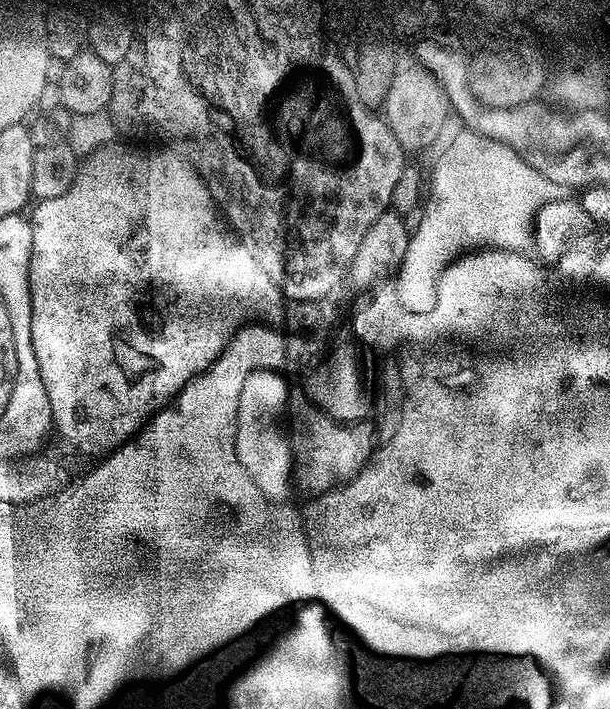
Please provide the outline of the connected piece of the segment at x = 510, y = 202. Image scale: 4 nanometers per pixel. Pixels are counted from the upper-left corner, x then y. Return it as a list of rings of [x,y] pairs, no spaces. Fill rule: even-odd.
[[[464,130],[441,154],[432,176],[430,172],[426,199],[422,204],[425,213],[419,231],[408,238],[404,262],[398,269],[400,277],[396,280],[394,295],[399,298],[400,305],[410,314],[426,314],[426,310],[431,310],[436,297],[438,274],[452,263],[454,254],[475,249],[477,246],[487,246],[492,250],[527,249],[532,236],[532,221],[541,205],[540,187],[541,178],[537,172],[533,168],[526,168],[507,145],[489,140],[471,130]]]

